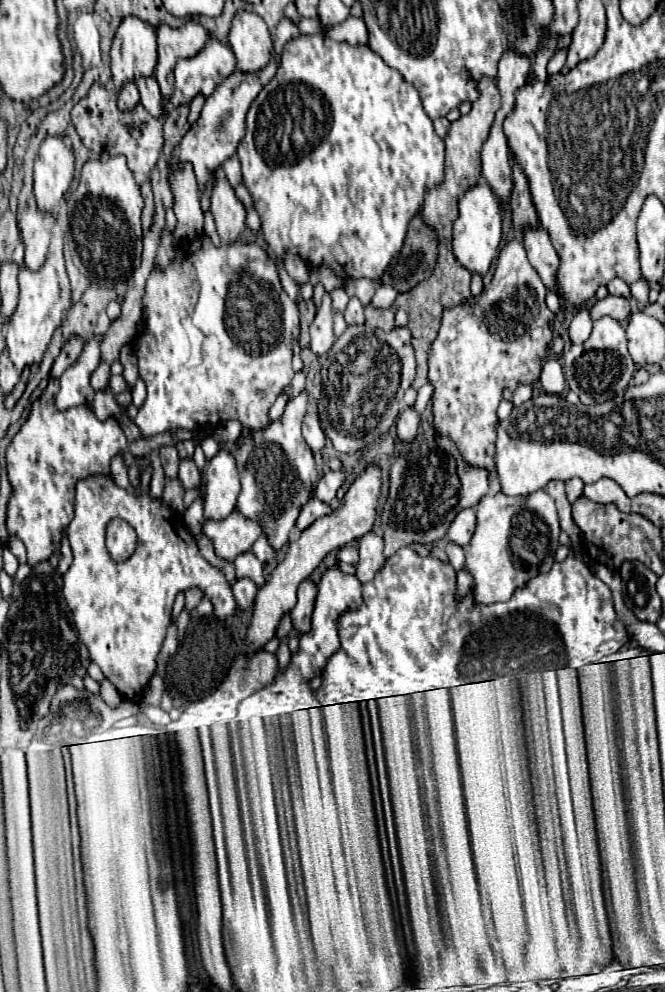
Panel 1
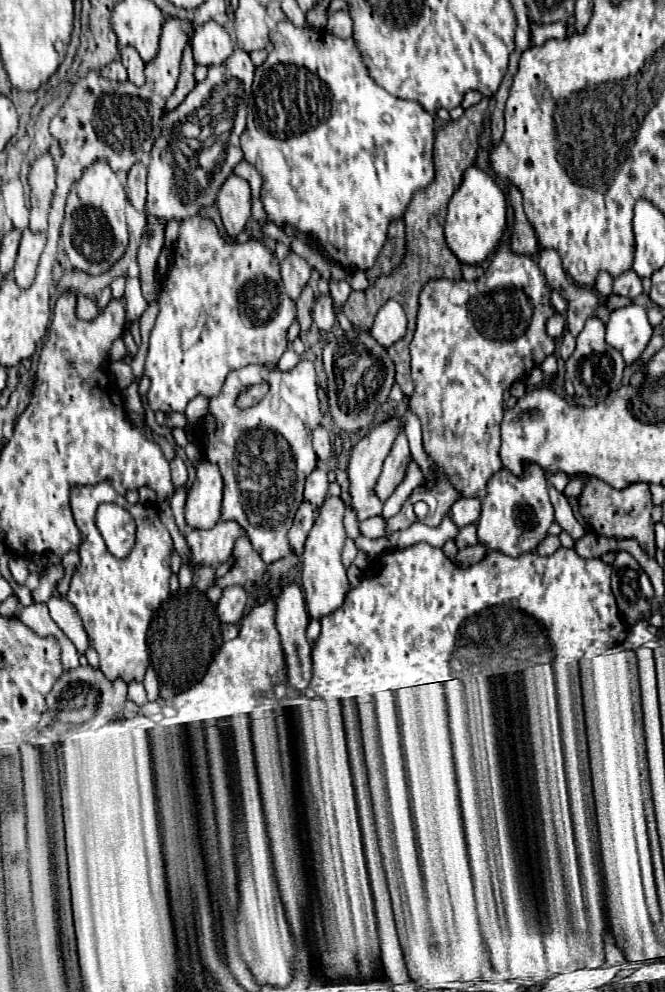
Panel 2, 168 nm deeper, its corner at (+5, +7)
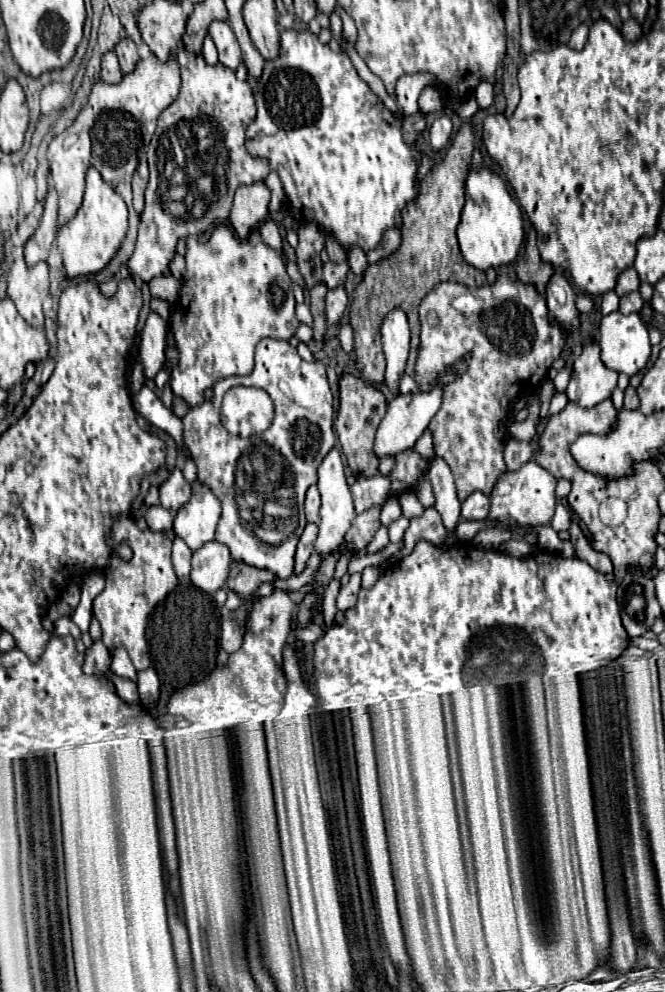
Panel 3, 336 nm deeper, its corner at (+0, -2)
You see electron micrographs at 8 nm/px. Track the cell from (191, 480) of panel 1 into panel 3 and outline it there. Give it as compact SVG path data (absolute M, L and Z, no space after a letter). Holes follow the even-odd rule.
M173 470L171 476L161 484L159 488L159 498L161 498L161 506L175 512L179 510L191 496L191 484L183 478L181 470Z

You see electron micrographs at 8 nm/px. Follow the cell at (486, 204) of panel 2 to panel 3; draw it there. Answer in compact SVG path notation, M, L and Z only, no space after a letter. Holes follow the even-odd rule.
M487 168L471 170L465 182L465 198L467 200L461 212L461 224L457 228L457 240L463 258L479 270L513 262L523 244L523 214L509 194L507 184L499 174Z

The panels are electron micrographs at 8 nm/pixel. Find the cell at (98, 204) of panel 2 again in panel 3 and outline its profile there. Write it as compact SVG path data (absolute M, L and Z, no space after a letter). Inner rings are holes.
M89 168L83 204L77 216L69 224L65 224L65 228L61 228L57 234L57 246L63 254L67 276L75 278L75 276L101 272L121 248L127 228L129 228L129 220L127 220L127 206L123 198L115 192L111 184L107 184L101 178L97 168Z

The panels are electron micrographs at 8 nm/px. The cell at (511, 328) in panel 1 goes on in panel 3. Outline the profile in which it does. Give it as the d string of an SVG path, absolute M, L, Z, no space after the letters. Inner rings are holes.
M499 276L497 278L497 282L493 284L493 286L485 286L485 288L477 288L477 290L469 290L467 286L463 286L463 284L457 284L457 282L441 282L441 284L437 284L425 298L423 298L423 302L421 302L421 306L419 306L419 322L421 322L421 344L419 344L419 356L417 356L417 362L415 362L415 380L417 380L417 384L419 384L419 390L421 392L429 392L429 390L433 390L435 386L441 386L443 388L443 404L441 404L441 408L439 408L439 412L435 414L435 418L431 420L431 424L429 424L429 432L431 432L431 436L433 436L433 446L435 446L435 454L439 456L439 458L443 458L447 464L449 464L449 468L451 468L451 472L453 472L453 476L455 476L455 484L457 484L457 494L459 494L459 500L461 502L465 502L473 492L483 492L485 496L489 496L491 494L491 490L493 490L493 484L495 484L495 480L497 480L497 476L499 474L503 474L505 470L507 470L507 466L505 466L505 462L503 462L503 446L505 446L505 436L503 436L503 432L501 432L501 422L507 418L507 412L509 412L509 404L511 404L511 400L513 398L517 398L525 388L531 388L531 392L535 392L545 380L547 380L547 372L549 372L549 368L551 368L551 364L561 356L561 350L563 350L563 346L565 346L565 338L563 338L563 330L557 326L557 324L553 324L551 320L549 320L549 308L547 308L547 302L545 302L545 296L535 288L535 284L525 284L525 282L521 282L521 280L511 280L509 276ZM459 360L465 360L467 362L467 368L463 370L463 372L453 372L449 366L453 366L455 362L459 362ZM449 372L453 372L455 374L455 380L453 382L441 382L439 380L439 376L443 376L443 374L449 374Z

